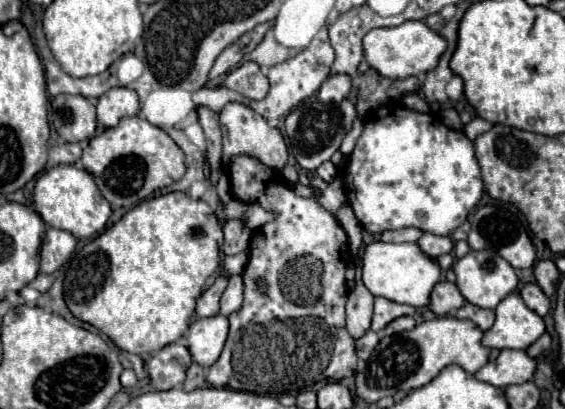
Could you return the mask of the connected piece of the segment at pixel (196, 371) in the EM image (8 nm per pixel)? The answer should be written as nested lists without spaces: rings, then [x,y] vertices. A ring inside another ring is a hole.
[[[191,364],[191,366],[187,368],[187,378],[185,378],[183,388],[185,388],[187,392],[191,392],[191,390],[195,390],[195,388],[205,386],[205,376],[207,376],[207,372],[205,372],[199,364]]]

